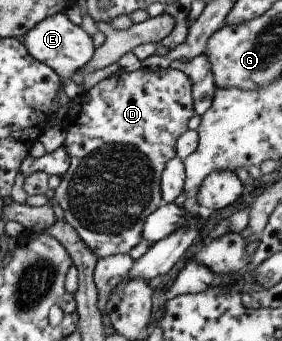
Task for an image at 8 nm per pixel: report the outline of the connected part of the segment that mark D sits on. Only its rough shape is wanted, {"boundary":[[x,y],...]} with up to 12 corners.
{"boundary":[[173,67],[68,102],[53,201],[87,249],[127,254],[193,117]]}

